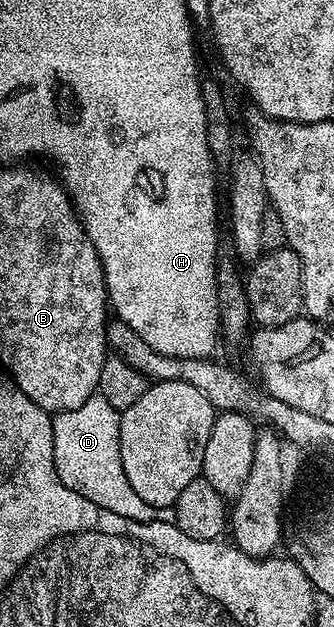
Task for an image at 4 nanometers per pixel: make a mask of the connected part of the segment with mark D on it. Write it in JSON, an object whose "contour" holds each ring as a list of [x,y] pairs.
{"contour":[[[94,394],[75,410],[58,412],[53,416],[53,465],[63,482],[75,494],[83,494],[95,506],[103,506],[103,510],[111,510],[111,514],[119,514],[119,518],[131,518],[131,522],[167,522],[175,524],[175,510],[171,508],[156,508],[151,502],[143,502],[131,482],[127,482],[127,474],[123,474],[123,458],[119,454],[119,430],[121,429],[121,413],[107,402],[100,394]]]}

